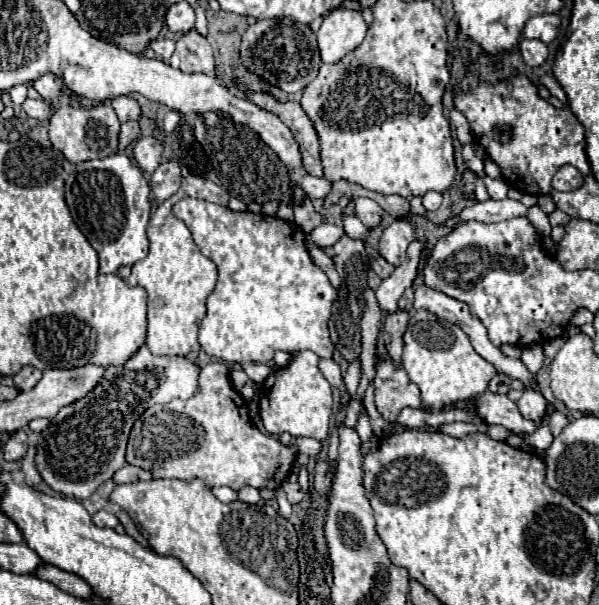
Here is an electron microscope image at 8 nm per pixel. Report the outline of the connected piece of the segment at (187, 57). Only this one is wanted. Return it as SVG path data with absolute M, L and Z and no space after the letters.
M196 29L184 33L178 43L176 51L170 57L170 65L180 69L182 73L214 73L214 57L212 47L208 41L196 33Z

